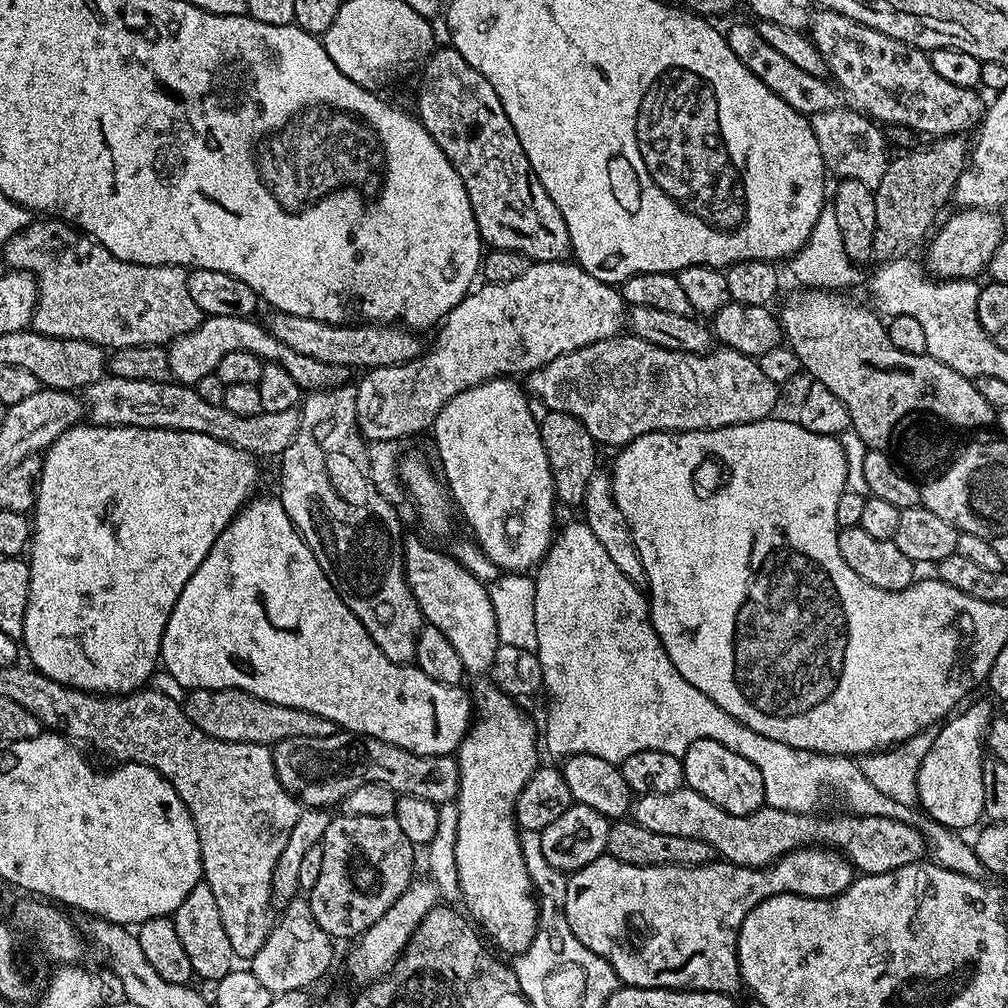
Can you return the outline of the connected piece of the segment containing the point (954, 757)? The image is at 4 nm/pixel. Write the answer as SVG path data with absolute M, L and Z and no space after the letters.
M975 700L960 710L965 712L957 711L939 725L933 745L922 759L921 768L917 772L916 798L922 812L924 807L929 821L953 830L965 830L976 823L979 825L984 816L982 766L986 759L985 740L988 727L994 719L994 711L986 701Z

